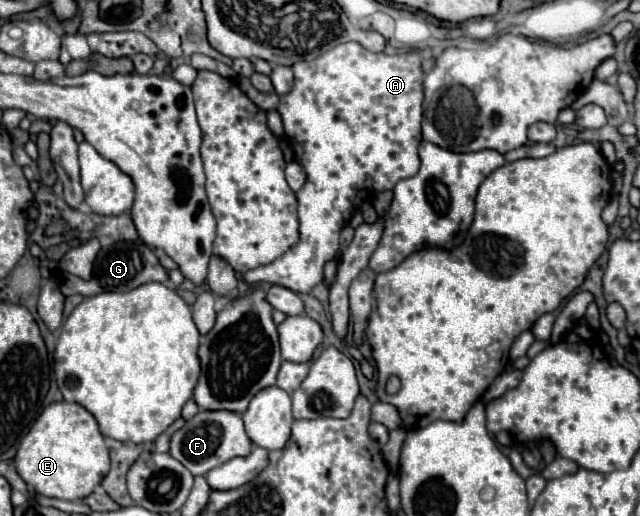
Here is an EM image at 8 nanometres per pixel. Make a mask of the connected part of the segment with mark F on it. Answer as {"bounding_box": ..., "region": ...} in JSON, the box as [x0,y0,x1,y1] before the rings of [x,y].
{"bounding_box":[170,411,252,475],"region":[[[200,411],[194,415],[182,429],[178,429],[170,439],[170,455],[180,461],[192,475],[206,475],[210,469],[234,459],[234,457],[248,457],[252,451],[252,441],[248,439],[242,417],[238,413],[210,413]]]}

